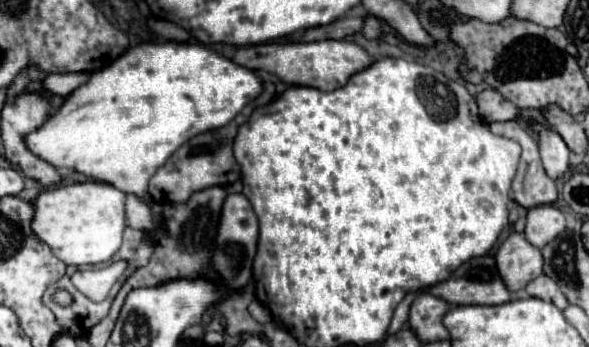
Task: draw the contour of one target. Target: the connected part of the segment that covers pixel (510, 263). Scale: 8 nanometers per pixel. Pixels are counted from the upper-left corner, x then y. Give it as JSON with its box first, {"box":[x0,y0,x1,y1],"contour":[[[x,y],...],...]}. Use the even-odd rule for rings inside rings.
{"box":[495,233,543,293],"contour":[[[511,233],[495,253],[499,275],[505,285],[519,293],[525,285],[543,273],[543,257],[537,247],[533,247],[523,233]]]}

